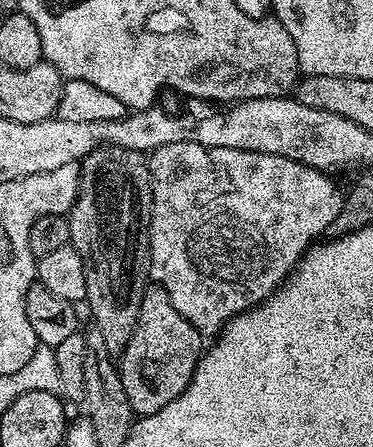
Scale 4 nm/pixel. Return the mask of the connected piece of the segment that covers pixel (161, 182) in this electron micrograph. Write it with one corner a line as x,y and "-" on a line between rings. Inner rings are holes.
181,140
154,149
149,153
148,163
150,165
150,193
152,194
149,279
164,290
168,290
168,298
172,298
172,306
176,306
176,310
180,310
180,314
184,314
184,318
188,318
188,322
192,322
194,329
201,332
206,338
217,337
222,327
232,317
238,316
250,308
255,308
257,304
267,300
293,272
294,267
302,259
302,255
306,253
306,249
325,233
328,226
332,226
332,218
336,218
336,214
340,214
342,209
343,189
338,189
330,181
333,179
327,173
317,172
314,168
309,168
298,160
289,160
276,154
232,150
231,148
205,148
196,142

